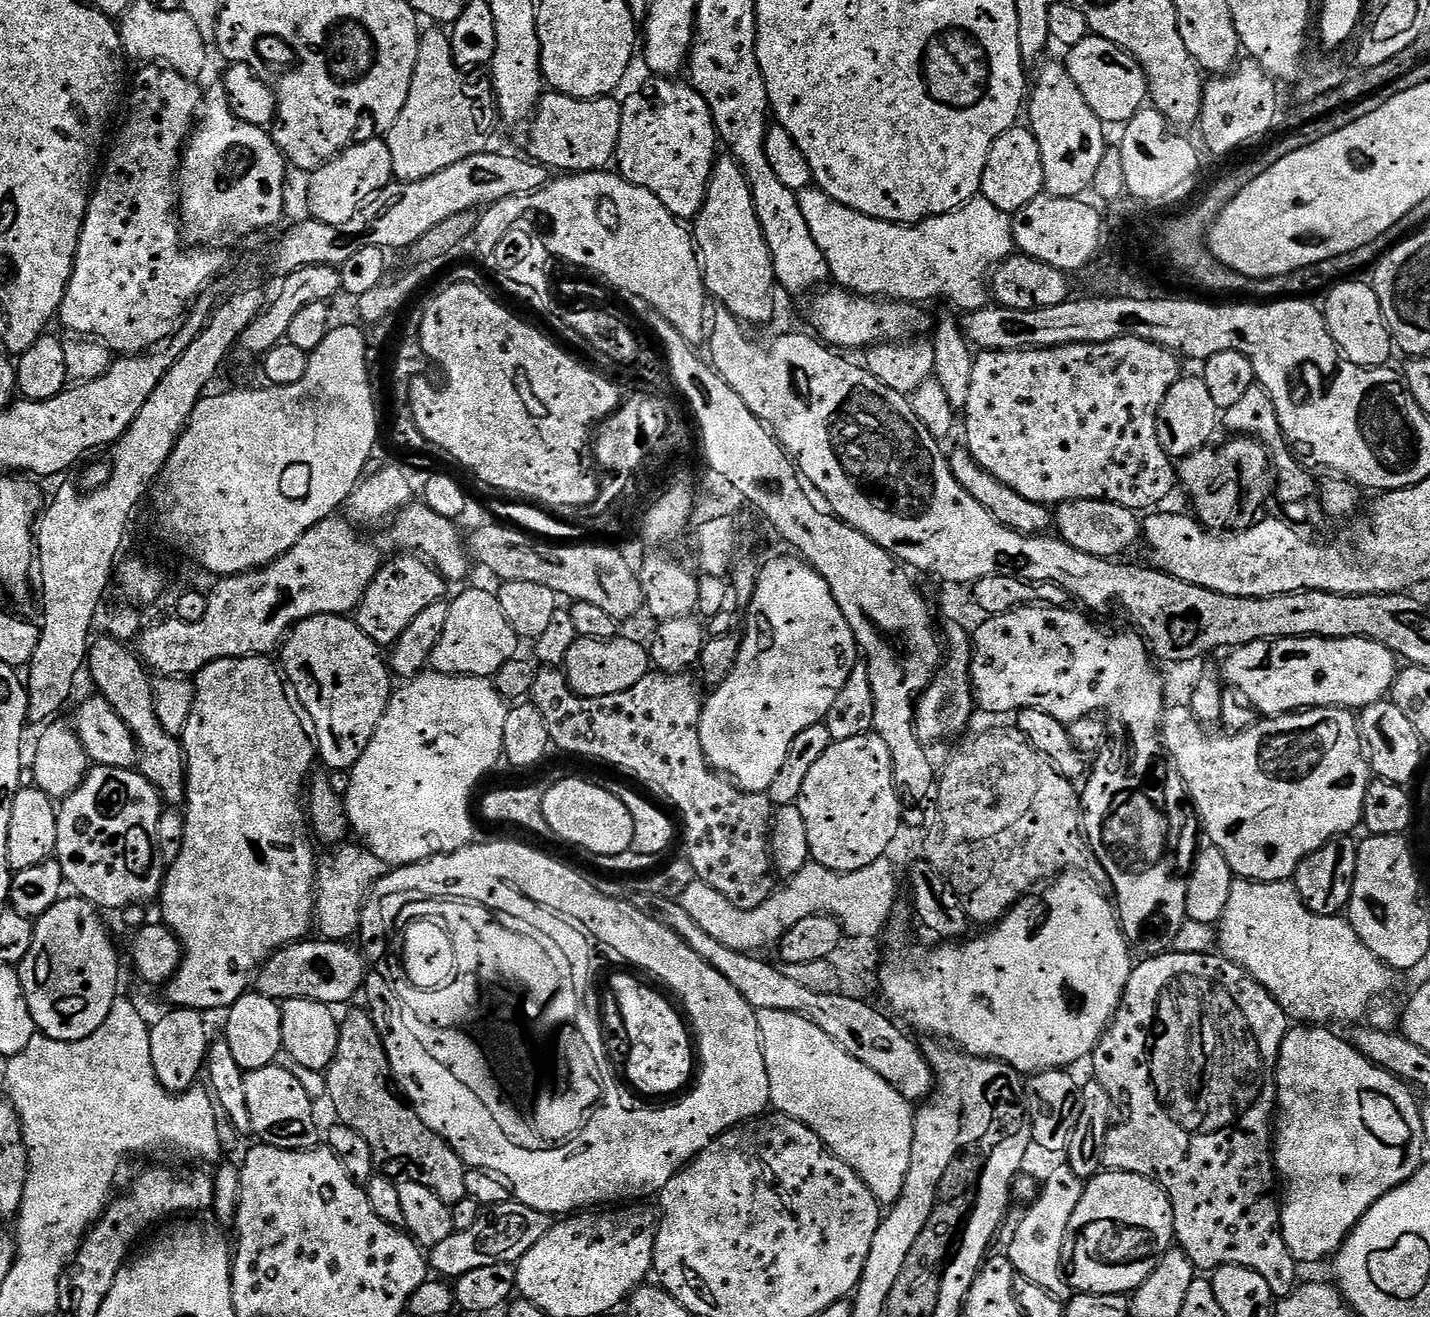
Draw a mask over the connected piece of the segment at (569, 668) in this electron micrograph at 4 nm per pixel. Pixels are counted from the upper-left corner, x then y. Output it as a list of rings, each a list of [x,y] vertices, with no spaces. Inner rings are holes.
[[[577,638],[566,654],[562,671],[572,691],[580,696],[602,698],[606,694],[622,694],[622,690],[630,690],[630,686],[646,678],[650,671],[650,652],[636,640]]]

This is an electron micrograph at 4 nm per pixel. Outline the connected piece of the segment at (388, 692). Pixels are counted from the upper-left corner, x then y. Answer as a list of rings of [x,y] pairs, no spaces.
[[[314,615],[300,620],[285,637],[280,648],[280,661],[285,679],[291,686],[293,695],[301,709],[311,722],[314,739],[321,763],[329,771],[351,771],[362,758],[378,722],[385,716],[385,711],[394,691],[392,674],[387,661],[382,658],[381,645],[373,642],[358,627],[355,619],[347,615]]]

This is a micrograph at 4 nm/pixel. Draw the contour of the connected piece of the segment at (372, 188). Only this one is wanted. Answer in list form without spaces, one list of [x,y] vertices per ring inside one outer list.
[[[387,139],[364,140],[353,142],[347,148],[341,150],[337,156],[325,160],[320,167],[311,173],[308,180],[308,212],[307,215],[318,222],[326,222],[330,226],[342,226],[342,222],[348,222],[354,218],[354,214],[369,200],[375,192],[382,190],[387,184],[393,183],[394,162],[390,158],[390,146]]]

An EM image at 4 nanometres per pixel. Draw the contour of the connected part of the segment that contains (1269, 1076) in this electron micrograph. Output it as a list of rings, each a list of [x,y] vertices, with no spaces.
[[[1173,950],[1171,952],[1164,952],[1160,956],[1150,956],[1140,961],[1133,967],[1130,974],[1130,982],[1126,982],[1126,990],[1124,997],[1120,1003],[1120,1008],[1117,1010],[1115,1016],[1108,1024],[1108,1028],[1104,1031],[1104,1036],[1096,1043],[1096,1051],[1090,1057],[1090,1063],[1094,1071],[1094,1079],[1102,1086],[1106,1086],[1106,1094],[1110,1094],[1110,1102],[1112,1103],[1112,1124],[1108,1127],[1106,1134],[1106,1146],[1104,1147],[1104,1168],[1114,1172],[1129,1172],[1130,1174],[1138,1174],[1145,1176],[1148,1180],[1152,1180],[1160,1186],[1160,1189],[1165,1192],[1168,1199],[1172,1201],[1172,1213],[1176,1215],[1176,1234],[1174,1237],[1175,1243],[1183,1252],[1188,1255],[1190,1262],[1201,1273],[1208,1274],[1213,1270],[1221,1268],[1222,1266],[1246,1266],[1250,1270],[1254,1270],[1258,1274],[1262,1274],[1262,1278],[1266,1278],[1266,1282],[1270,1282],[1270,1290],[1273,1297],[1283,1298],[1292,1292],[1295,1292],[1298,1287],[1296,1281],[1296,1271],[1298,1265],[1294,1257],[1290,1254],[1290,1250],[1286,1246],[1286,1242],[1282,1238],[1282,1226],[1280,1225],[1280,1209],[1282,1207],[1281,1197],[1276,1197],[1276,1184],[1278,1188],[1278,1173],[1276,1170],[1276,1161],[1274,1159],[1274,1117],[1278,1112],[1278,1105],[1276,1102],[1276,1067],[1278,1066],[1278,1058],[1282,1050],[1282,1042],[1284,1036],[1290,1027],[1290,1018],[1282,1010],[1282,1006],[1267,990],[1264,989],[1259,982],[1251,976],[1251,974],[1240,968],[1232,960],[1225,960],[1223,955],[1215,954],[1216,956],[1207,956],[1204,952],[1179,952]]]

